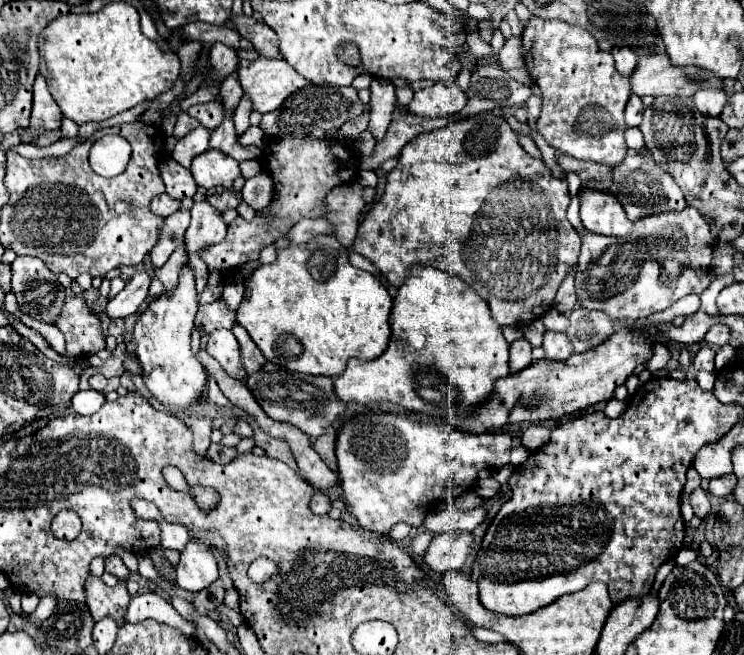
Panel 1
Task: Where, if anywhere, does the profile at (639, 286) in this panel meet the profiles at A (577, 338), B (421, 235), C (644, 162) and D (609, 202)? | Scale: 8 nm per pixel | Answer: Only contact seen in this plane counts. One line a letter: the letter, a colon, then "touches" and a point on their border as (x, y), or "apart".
A: touches (599, 311)
B: touches (575, 229)
C: touches (661, 212)
D: touches (595, 234)

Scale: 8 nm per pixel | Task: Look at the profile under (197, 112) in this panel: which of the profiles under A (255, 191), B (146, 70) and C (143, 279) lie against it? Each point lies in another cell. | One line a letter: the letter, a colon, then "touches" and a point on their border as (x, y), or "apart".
A: apart
B: apart
C: apart

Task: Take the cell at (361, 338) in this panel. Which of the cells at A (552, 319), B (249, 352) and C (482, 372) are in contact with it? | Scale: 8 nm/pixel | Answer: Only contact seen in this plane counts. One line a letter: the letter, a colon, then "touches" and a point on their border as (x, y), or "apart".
A: apart
B: touches (252, 339)
C: touches (377, 356)

